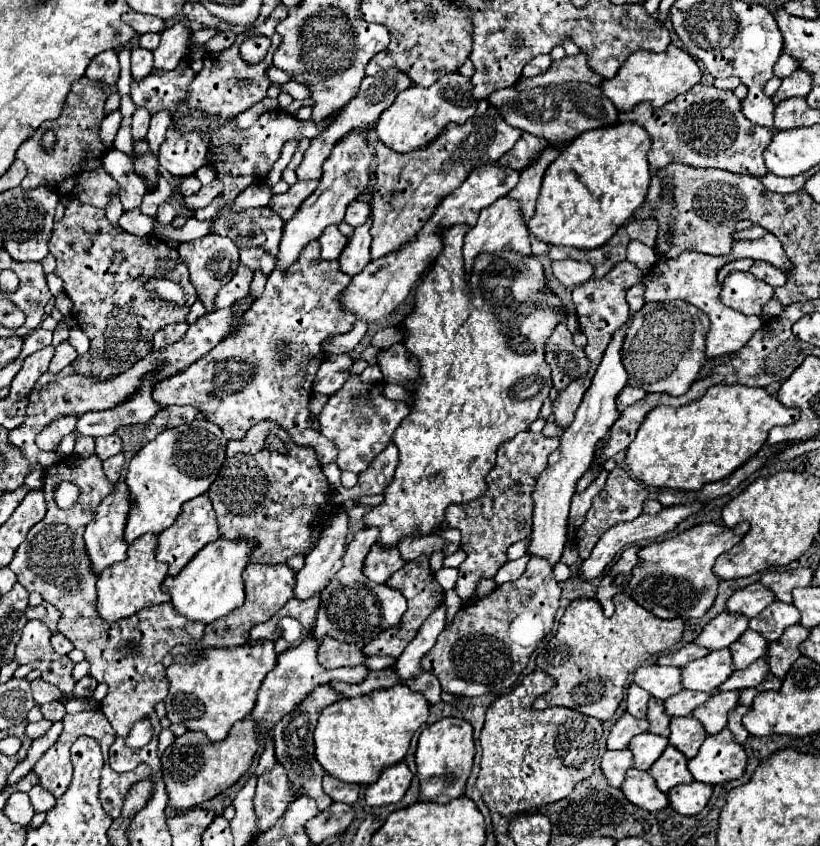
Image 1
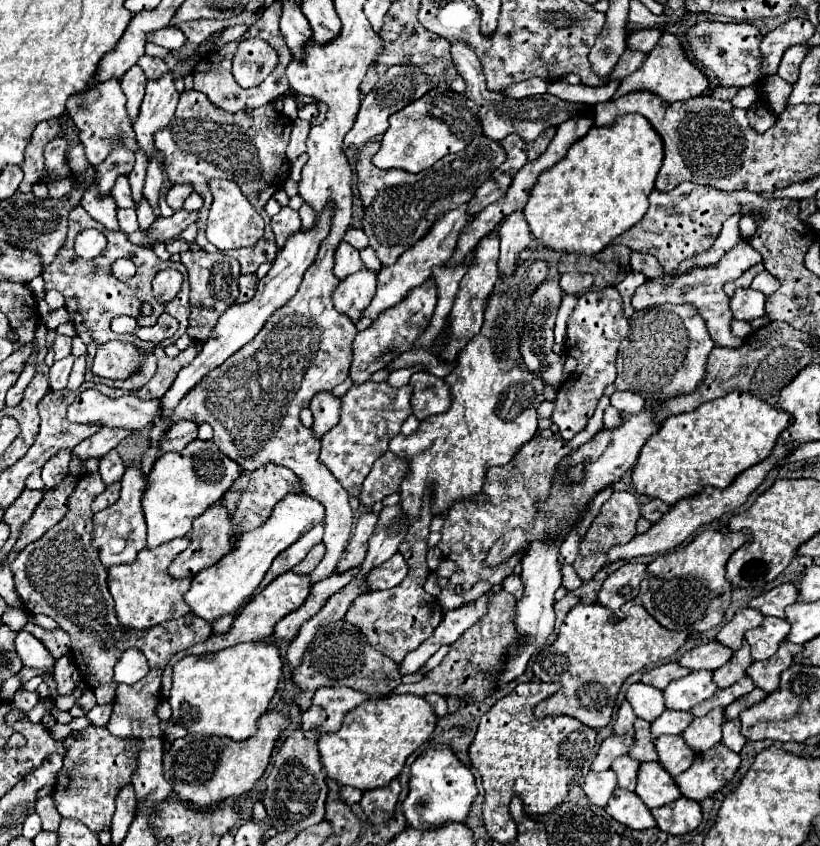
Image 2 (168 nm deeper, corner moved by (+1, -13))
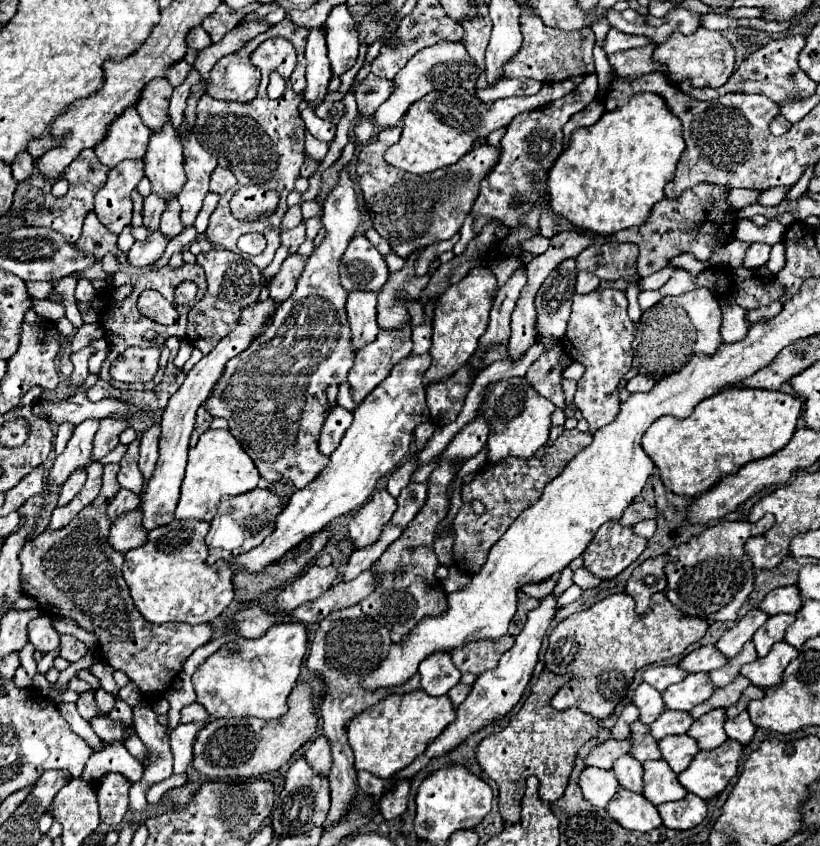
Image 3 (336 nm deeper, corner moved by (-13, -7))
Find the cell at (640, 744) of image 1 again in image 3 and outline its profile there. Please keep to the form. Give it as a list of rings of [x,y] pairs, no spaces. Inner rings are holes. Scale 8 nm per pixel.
[[[624,754],[616,760],[616,766],[612,768],[620,786],[622,788],[628,788],[632,792],[642,792],[642,774],[644,774],[644,768],[642,764],[632,756],[632,754]]]

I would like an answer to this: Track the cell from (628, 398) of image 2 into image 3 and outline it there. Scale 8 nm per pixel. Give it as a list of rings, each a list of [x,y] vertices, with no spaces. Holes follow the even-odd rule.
[[[636,374],[632,380],[628,380],[628,384],[626,384],[626,390],[630,392],[630,394],[634,394],[634,392],[650,392],[654,388],[654,380],[652,378],[648,378],[648,376],[640,376],[640,374]]]

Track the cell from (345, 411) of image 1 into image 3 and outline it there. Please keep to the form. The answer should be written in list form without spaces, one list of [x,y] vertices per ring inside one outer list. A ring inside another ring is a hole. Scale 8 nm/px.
[[[430,354],[408,356],[408,360],[402,360],[396,364],[396,368],[392,368],[392,376],[388,376],[380,388],[374,388],[358,404],[354,410],[354,422],[346,430],[340,446],[332,452],[328,468],[320,472],[320,478],[312,480],[312,484],[296,490],[290,496],[286,508],[274,520],[272,534],[260,546],[236,556],[230,562],[234,576],[238,572],[260,574],[266,566],[278,562],[290,548],[296,548],[308,536],[324,530],[324,526],[336,518],[360,508],[372,496],[378,480],[394,466],[398,466],[398,462],[402,462],[404,454],[410,450],[414,428],[428,420],[426,394],[422,384],[428,366]]]

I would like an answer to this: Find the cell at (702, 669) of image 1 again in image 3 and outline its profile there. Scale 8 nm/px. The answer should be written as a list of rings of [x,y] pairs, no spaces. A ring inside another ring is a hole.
[[[696,672],[696,674],[688,674],[682,682],[672,684],[662,696],[664,696],[666,708],[688,712],[696,704],[708,700],[712,692],[714,692],[714,684],[708,672]]]

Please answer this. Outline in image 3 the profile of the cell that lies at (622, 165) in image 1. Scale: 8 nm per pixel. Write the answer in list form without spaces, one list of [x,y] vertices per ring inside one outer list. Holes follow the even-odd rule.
[[[638,94],[620,110],[604,112],[594,126],[572,134],[568,150],[550,168],[548,206],[572,226],[598,236],[644,224],[652,206],[664,198],[664,186],[686,148],[680,128],[680,120],[656,94]]]

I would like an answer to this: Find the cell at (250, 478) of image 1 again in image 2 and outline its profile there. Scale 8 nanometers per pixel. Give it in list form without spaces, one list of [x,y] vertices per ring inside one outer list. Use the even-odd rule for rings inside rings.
[[[268,464],[268,466],[262,466],[254,472],[242,472],[240,478],[232,484],[232,488],[222,498],[222,506],[228,508],[228,512],[230,512],[230,518],[234,524],[234,534],[240,536],[248,530],[262,526],[268,520],[268,516],[272,514],[274,506],[286,494],[300,494],[300,492],[302,492],[300,482],[292,470],[278,466],[278,464]]]

